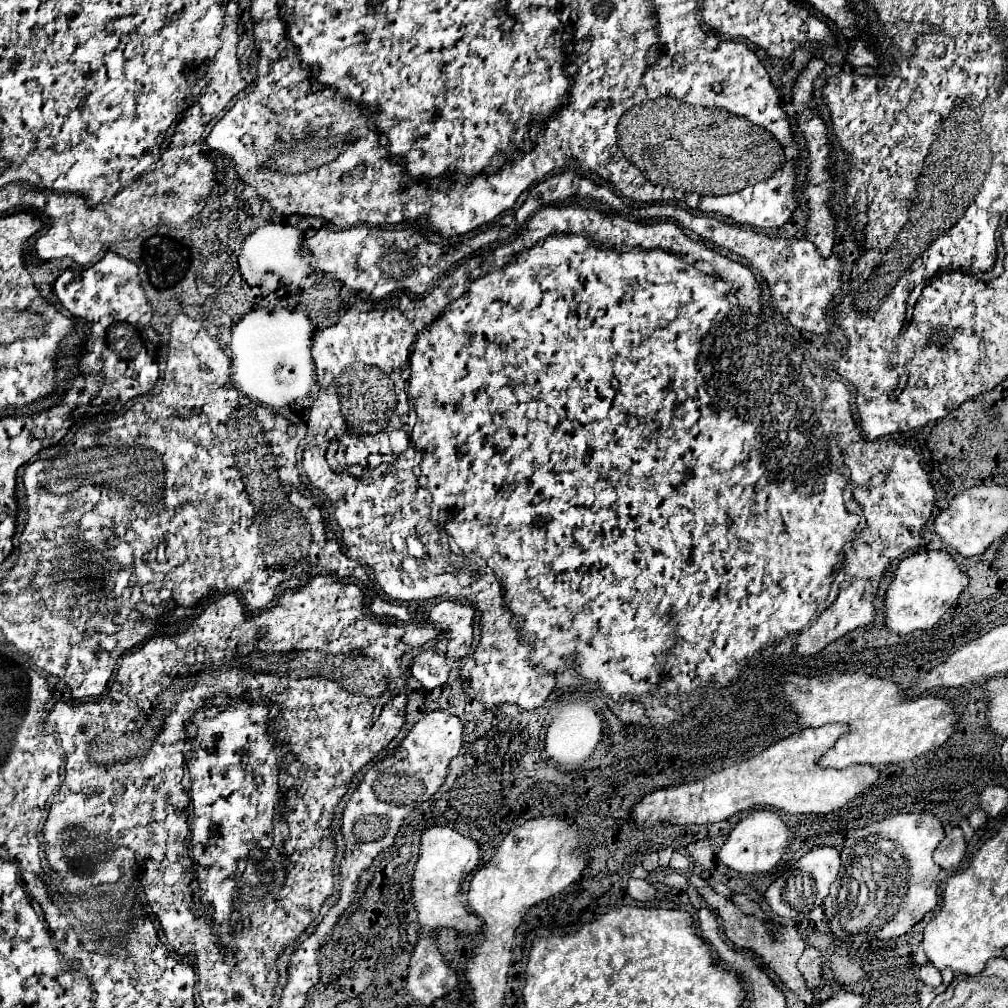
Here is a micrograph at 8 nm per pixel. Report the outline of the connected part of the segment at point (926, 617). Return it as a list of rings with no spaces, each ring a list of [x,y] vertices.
[[[919,551],[903,559],[895,571],[885,599],[885,627],[891,633],[911,633],[917,629],[931,629],[943,613],[959,599],[967,587],[969,577],[949,551]]]

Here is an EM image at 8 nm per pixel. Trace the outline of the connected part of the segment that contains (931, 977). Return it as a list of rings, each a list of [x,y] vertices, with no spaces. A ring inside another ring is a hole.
[[[929,962],[920,965],[919,979],[921,979],[925,985],[941,985],[941,981],[943,981],[941,975],[939,975],[939,970]]]

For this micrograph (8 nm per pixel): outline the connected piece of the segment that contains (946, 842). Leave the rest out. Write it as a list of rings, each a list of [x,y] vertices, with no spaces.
[[[953,827],[947,831],[945,839],[941,841],[939,849],[935,851],[935,861],[951,871],[951,869],[957,869],[961,859],[965,857],[965,851],[967,851],[967,843],[965,843],[965,835],[959,827]]]

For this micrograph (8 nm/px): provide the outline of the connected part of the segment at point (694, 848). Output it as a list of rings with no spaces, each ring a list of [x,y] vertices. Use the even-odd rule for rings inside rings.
[[[703,839],[703,841],[697,841],[697,843],[691,843],[687,845],[687,853],[703,867],[703,869],[709,869],[713,863],[715,863],[715,855],[709,847],[709,839]]]

